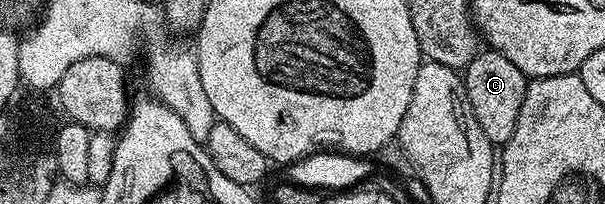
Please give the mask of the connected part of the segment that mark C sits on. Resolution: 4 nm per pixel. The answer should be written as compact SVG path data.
M490 49L480 50L479 54L473 57L473 61L467 63L462 76L465 93L469 97L469 105L473 109L473 117L477 117L477 125L481 125L481 133L485 133L485 137L492 145L507 143L509 137L513 137L513 129L517 129L517 113L521 113L521 101L525 101L528 76L523 75L521 69L517 69L517 65L513 65L513 61L509 61L509 57Z

